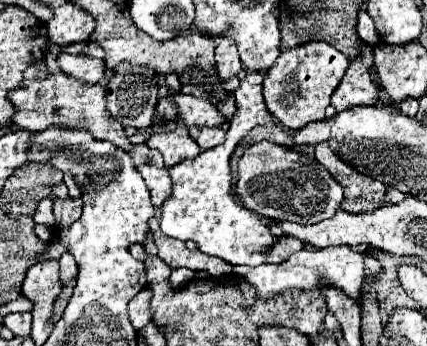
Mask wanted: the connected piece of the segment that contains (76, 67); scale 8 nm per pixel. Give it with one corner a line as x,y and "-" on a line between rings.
58,55
58,65
64,73
70,77
76,77
84,83
100,83
100,79
106,73
104,59
96,57
84,57
84,55

